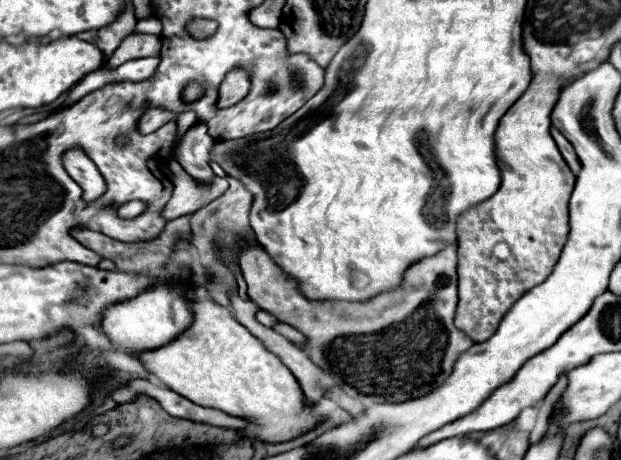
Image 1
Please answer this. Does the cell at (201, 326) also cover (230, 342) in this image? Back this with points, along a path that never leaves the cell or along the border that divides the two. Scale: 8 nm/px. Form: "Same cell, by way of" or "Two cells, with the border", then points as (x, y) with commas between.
Same cell, by way of (224, 333)

